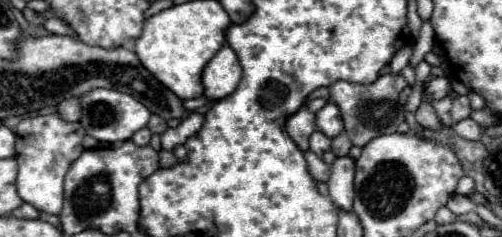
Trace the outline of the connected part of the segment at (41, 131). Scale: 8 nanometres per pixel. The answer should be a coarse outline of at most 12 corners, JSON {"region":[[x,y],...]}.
{"region":[[20,121],[18,195],[60,215],[64,175],[84,151],[80,123]]}

